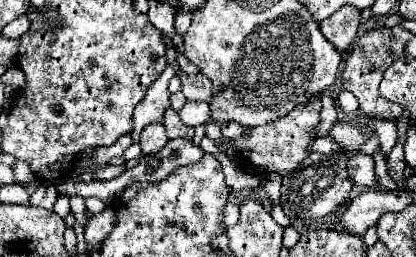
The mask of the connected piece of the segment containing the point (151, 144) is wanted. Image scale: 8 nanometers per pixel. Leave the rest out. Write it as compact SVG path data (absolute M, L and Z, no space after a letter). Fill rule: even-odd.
M156 122L156 124L148 124L144 130L142 130L142 136L140 136L140 146L142 146L142 152L144 154L152 154L152 152L158 152L166 146L168 142L168 136L166 136L166 130L164 130L164 124Z

